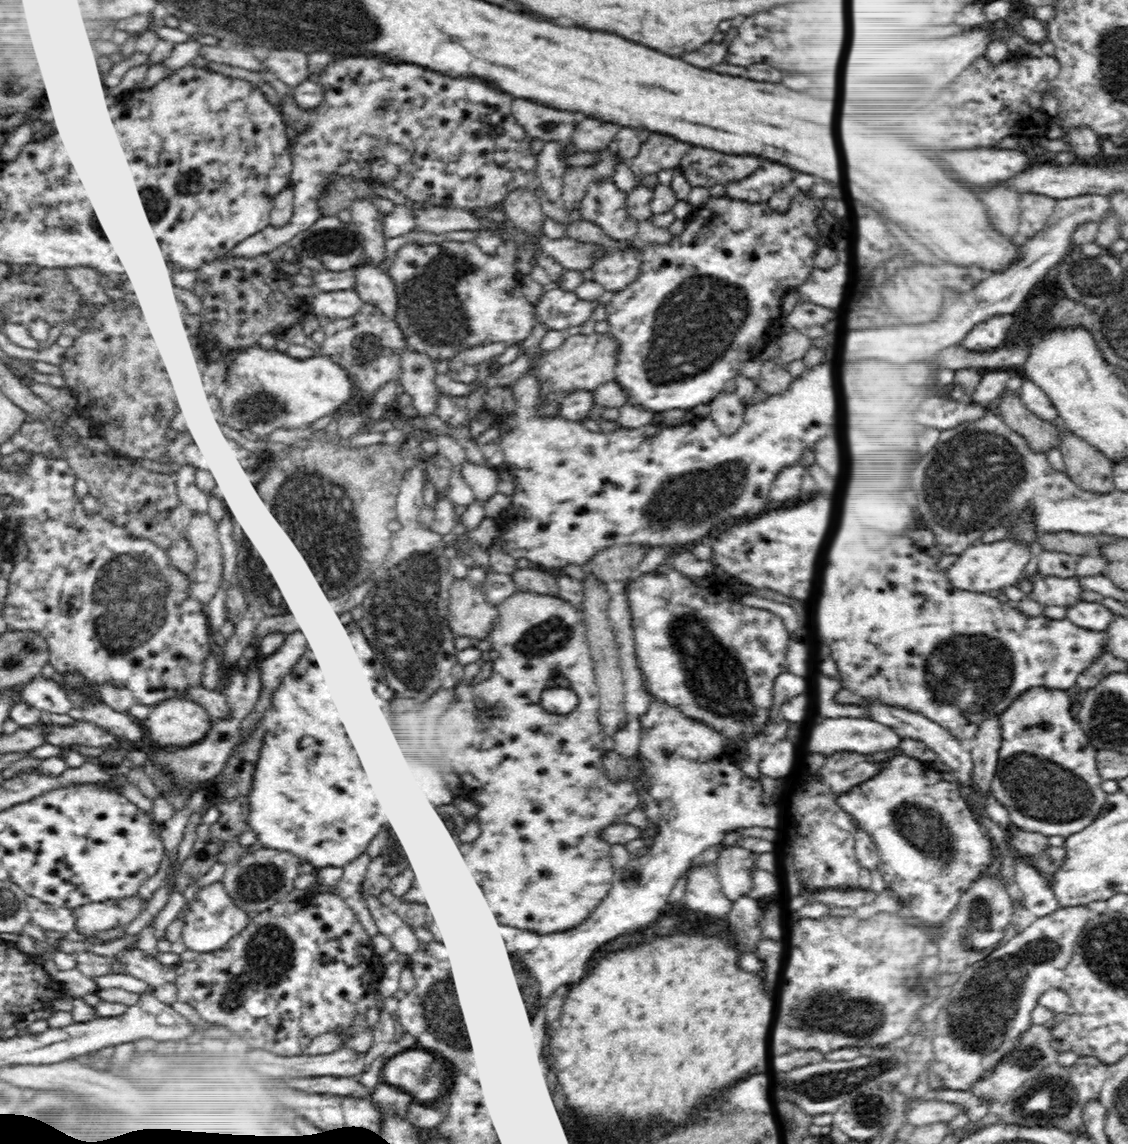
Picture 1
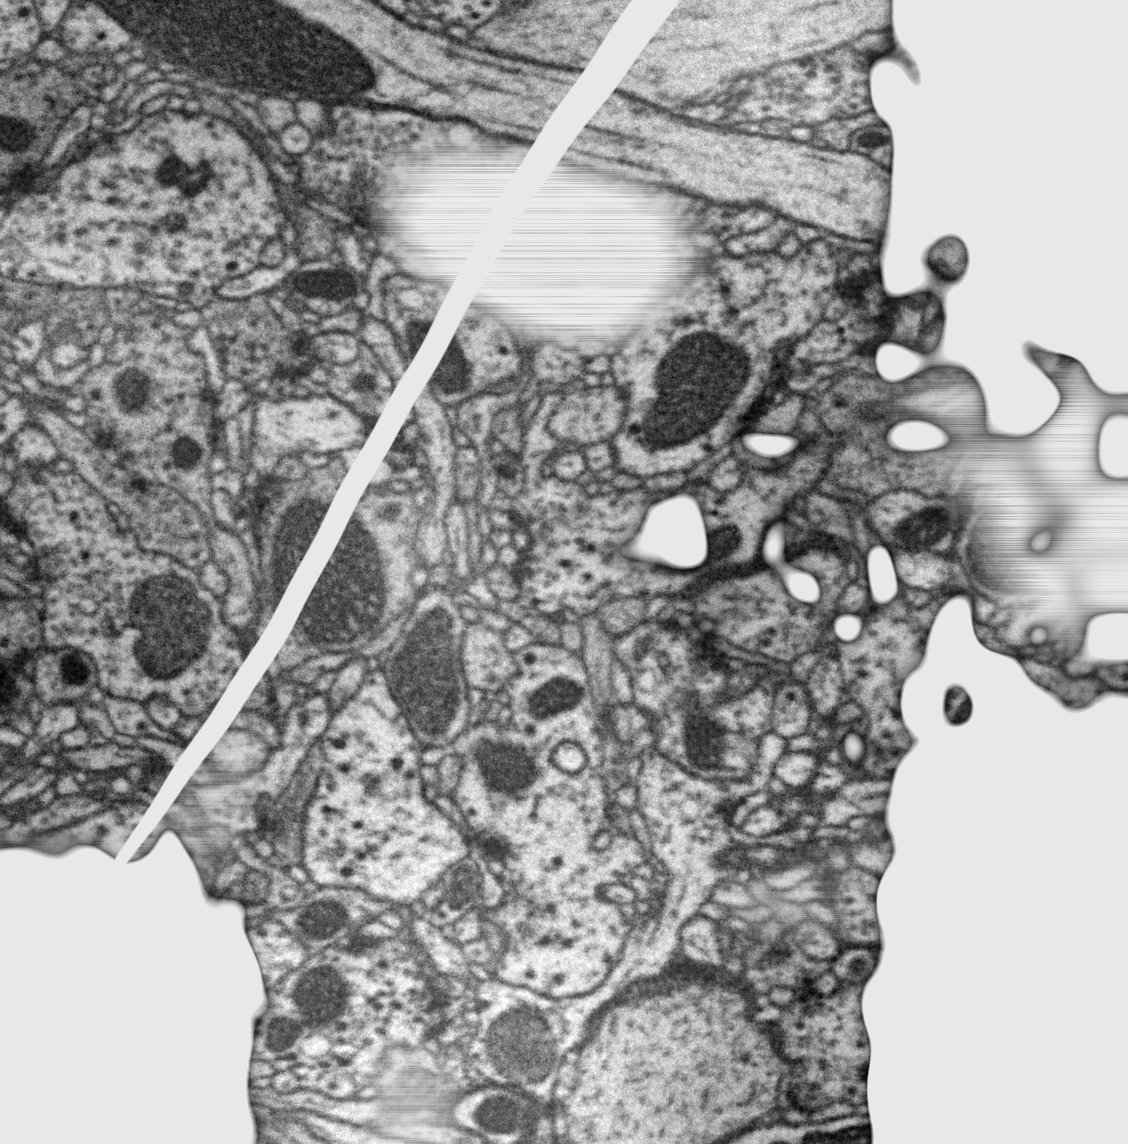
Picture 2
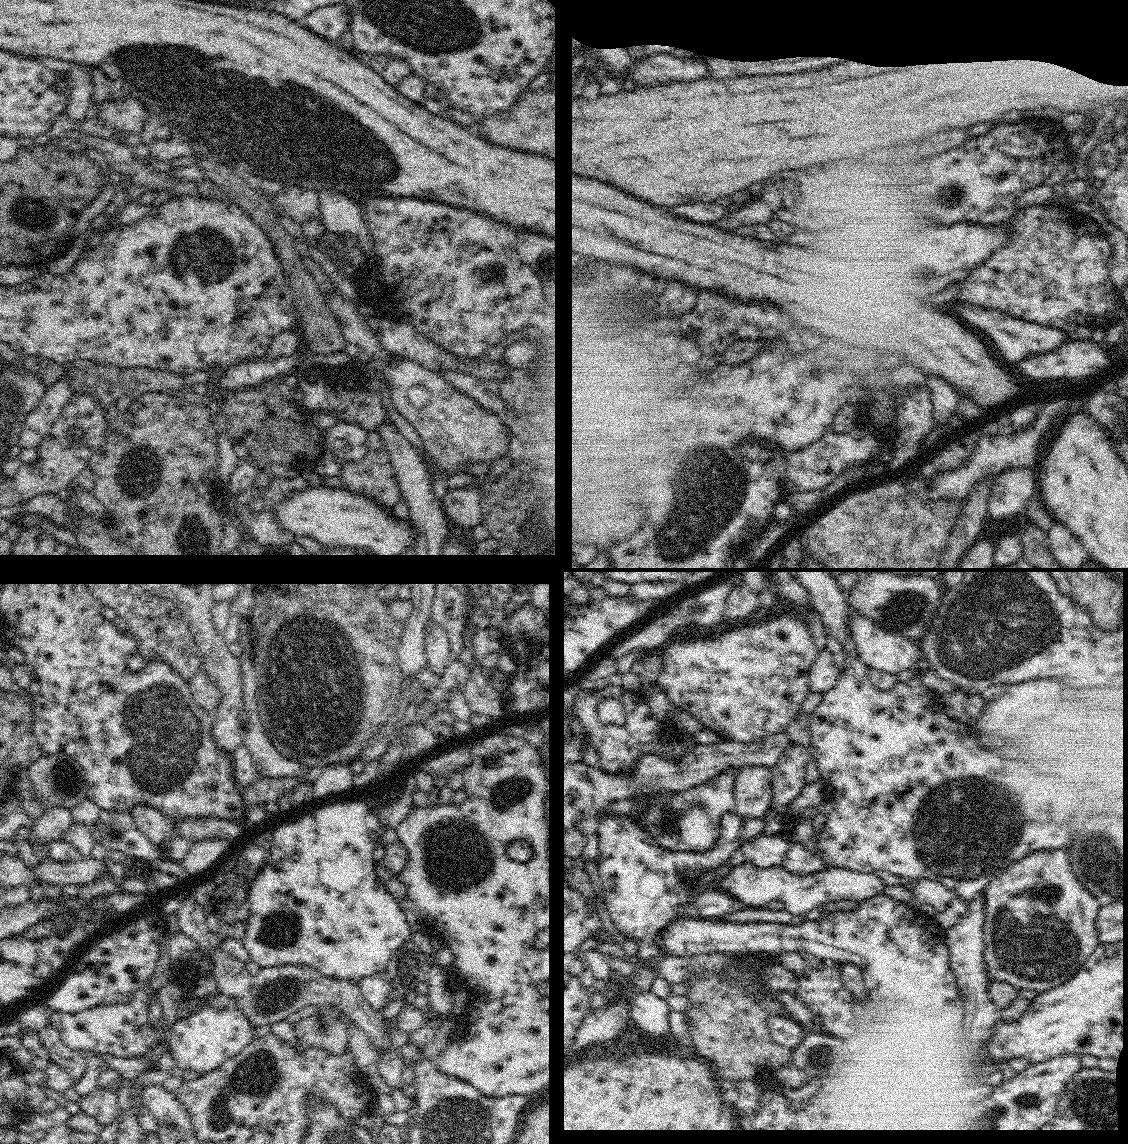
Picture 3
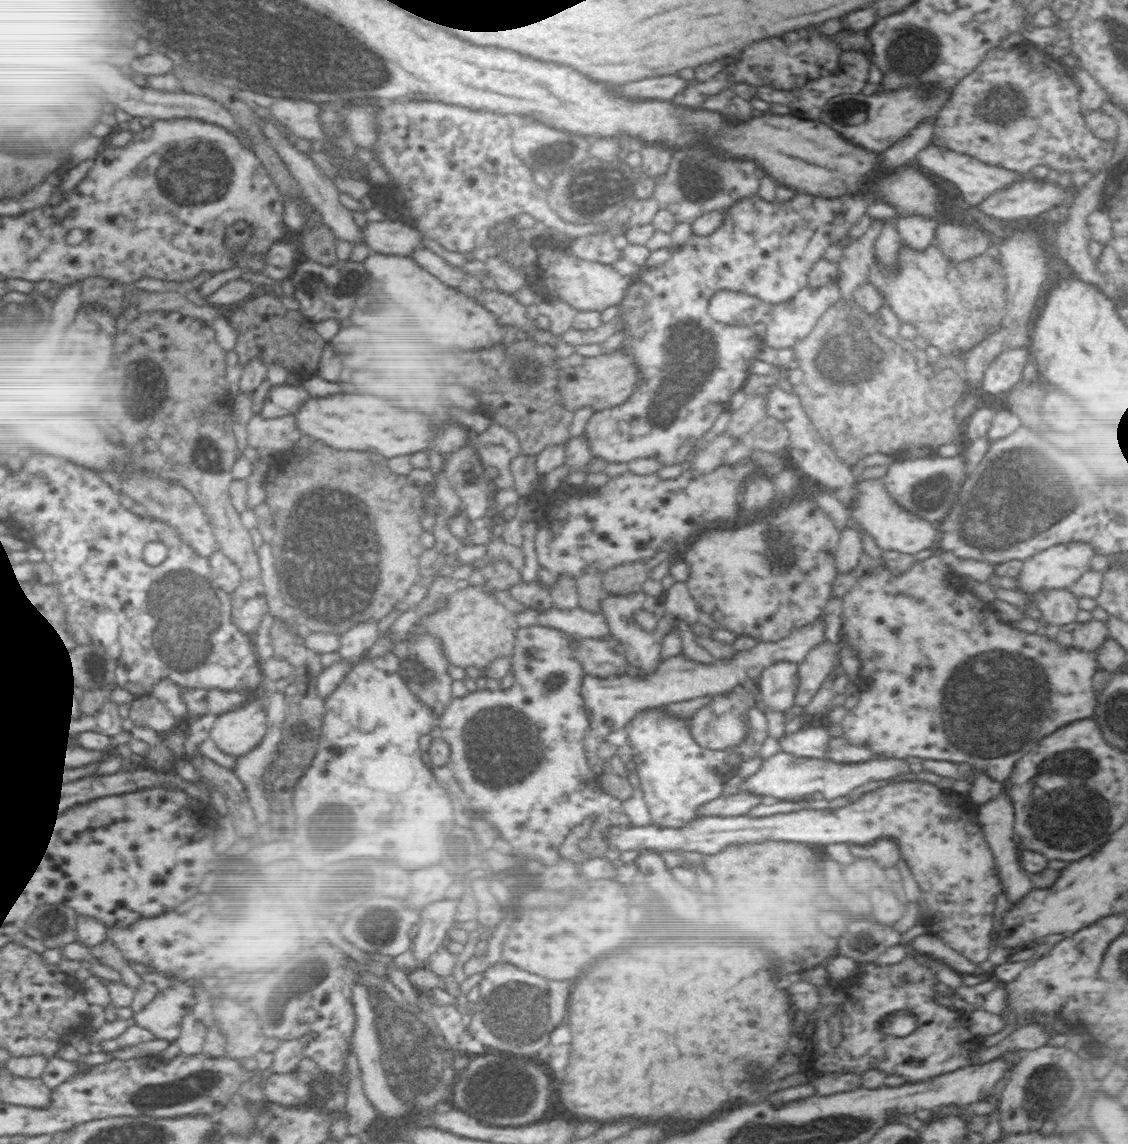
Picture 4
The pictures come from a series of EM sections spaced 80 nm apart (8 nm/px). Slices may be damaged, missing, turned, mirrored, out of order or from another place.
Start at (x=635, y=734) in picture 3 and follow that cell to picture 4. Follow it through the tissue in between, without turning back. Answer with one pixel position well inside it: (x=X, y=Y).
(x=643, y=648)

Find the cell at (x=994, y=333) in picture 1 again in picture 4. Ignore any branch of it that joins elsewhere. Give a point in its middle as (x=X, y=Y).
(x=1007, y=371)

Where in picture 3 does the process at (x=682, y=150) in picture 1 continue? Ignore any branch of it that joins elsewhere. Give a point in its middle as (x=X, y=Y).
(x=679, y=299)

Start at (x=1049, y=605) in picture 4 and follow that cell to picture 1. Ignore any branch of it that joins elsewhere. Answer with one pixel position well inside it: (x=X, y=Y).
(x=1063, y=592)

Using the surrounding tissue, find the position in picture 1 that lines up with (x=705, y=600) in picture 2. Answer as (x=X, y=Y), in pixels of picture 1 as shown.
(x=712, y=536)

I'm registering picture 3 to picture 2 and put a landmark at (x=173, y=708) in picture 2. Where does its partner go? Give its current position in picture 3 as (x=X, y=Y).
(x=165, y=831)

